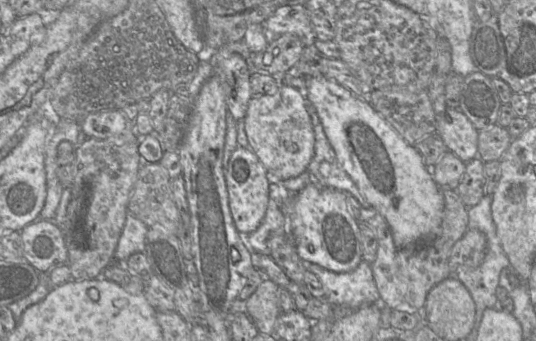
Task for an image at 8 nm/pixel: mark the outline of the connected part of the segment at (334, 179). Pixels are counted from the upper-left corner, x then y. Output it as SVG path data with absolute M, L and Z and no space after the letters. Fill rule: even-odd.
M306 98L305 104L315 134L314 156L307 169L312 175L314 182L320 187L348 192L364 209L373 209L354 181L339 164L335 151L325 135L316 108Z

